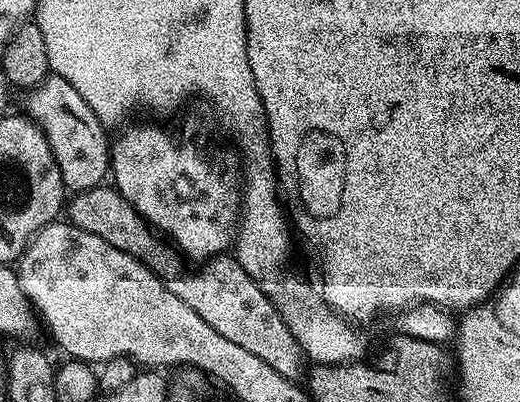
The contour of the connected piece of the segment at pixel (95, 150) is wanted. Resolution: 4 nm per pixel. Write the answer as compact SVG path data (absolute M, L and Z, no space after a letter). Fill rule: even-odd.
M50 73L26 98L25 113L45 132L49 148L57 160L57 168L61 168L64 187L68 191L78 192L104 185L108 181L111 165L109 134L101 120L93 116L93 108L85 104L85 96L81 96L69 80Z

